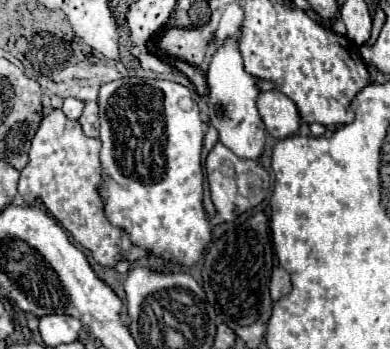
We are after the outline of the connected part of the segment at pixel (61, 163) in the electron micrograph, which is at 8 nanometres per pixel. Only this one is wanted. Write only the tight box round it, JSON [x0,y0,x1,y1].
[19,110,145,266]

